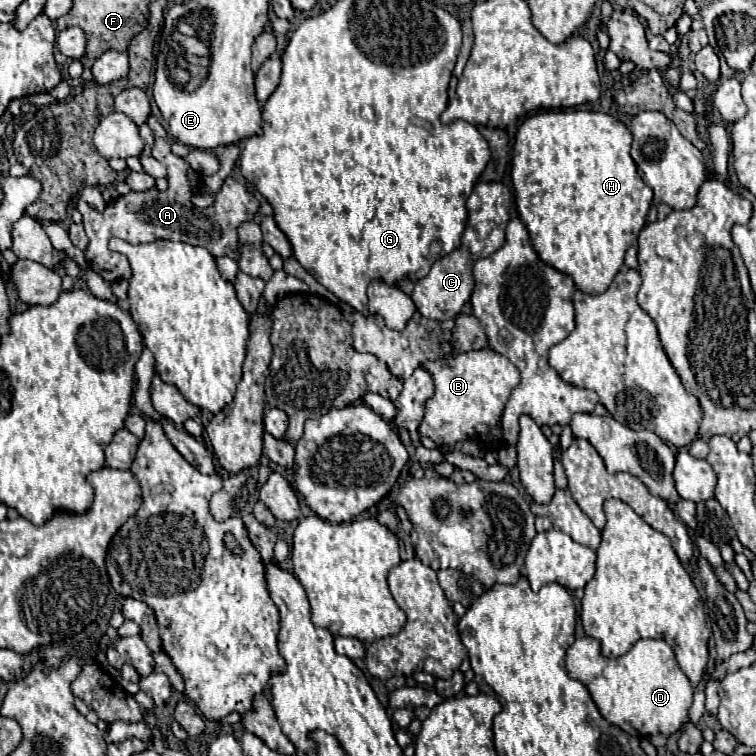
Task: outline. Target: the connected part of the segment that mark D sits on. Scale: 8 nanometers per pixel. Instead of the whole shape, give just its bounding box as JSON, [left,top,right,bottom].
[566,637,694,737]

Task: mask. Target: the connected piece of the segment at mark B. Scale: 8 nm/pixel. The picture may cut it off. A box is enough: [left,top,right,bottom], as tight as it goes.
[342,311,518,445]

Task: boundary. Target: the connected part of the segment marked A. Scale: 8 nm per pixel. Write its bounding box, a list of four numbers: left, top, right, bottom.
[76,113,260,283]

